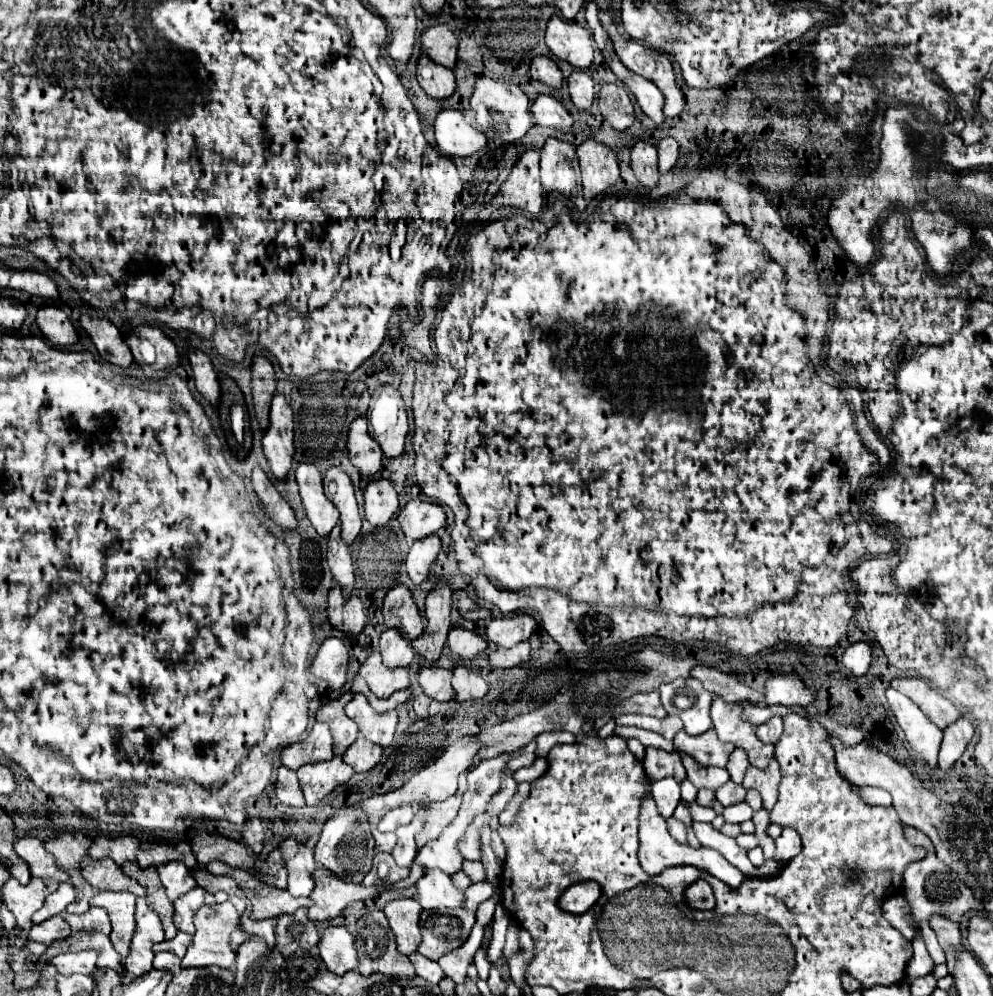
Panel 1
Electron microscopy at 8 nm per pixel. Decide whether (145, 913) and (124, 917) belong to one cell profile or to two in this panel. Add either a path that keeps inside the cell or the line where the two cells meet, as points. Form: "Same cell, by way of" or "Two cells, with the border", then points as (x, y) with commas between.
Two cells, with the border (135, 977), (128, 970), (126, 960), (136, 929), (136, 897)

